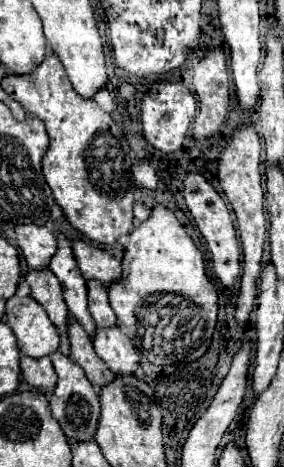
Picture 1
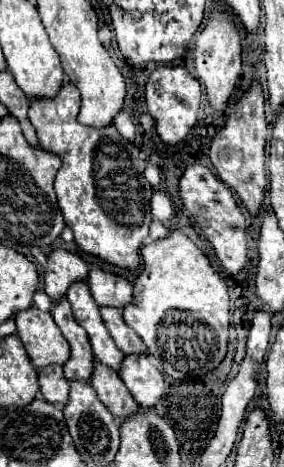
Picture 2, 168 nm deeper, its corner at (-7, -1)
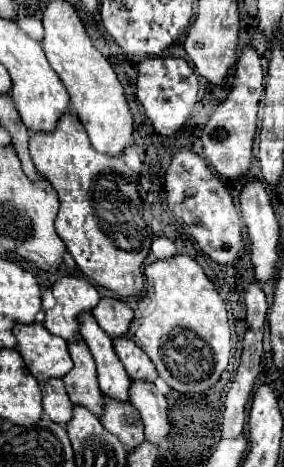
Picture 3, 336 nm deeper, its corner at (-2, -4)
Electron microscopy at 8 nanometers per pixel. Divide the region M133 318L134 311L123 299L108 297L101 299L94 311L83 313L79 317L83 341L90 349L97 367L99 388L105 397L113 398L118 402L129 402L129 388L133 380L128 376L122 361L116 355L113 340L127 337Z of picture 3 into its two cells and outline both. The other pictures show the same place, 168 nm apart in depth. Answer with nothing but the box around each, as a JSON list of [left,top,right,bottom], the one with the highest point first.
[[91,298,134,341],[79,313,133,402]]

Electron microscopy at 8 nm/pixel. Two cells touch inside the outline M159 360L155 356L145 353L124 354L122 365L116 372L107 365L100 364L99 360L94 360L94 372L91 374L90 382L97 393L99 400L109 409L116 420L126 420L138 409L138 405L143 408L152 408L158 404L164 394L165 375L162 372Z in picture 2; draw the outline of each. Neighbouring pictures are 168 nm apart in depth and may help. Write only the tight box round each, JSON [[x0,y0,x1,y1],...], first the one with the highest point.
[[118,352,166,408],[90,360,138,420]]

